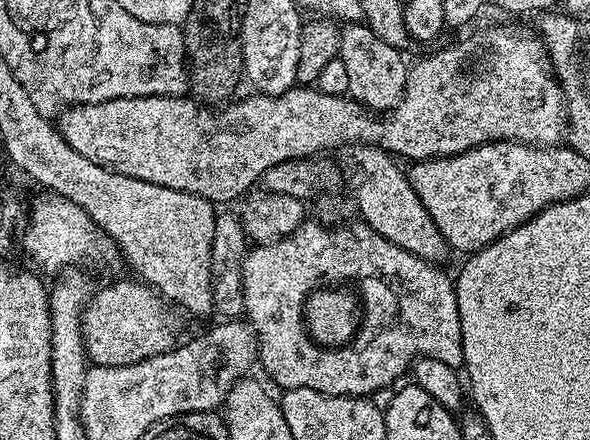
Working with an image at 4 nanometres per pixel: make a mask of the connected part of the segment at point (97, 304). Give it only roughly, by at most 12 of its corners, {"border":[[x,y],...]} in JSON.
{"border":[[118,280],[82,311],[91,365],[132,366],[179,343],[163,297]]}

